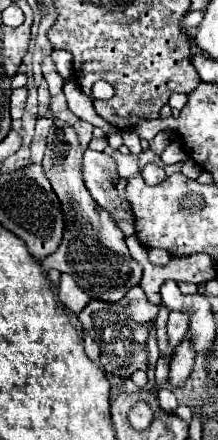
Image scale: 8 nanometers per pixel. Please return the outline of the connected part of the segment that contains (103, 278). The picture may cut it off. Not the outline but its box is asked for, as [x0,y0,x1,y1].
[42,121,142,301]

